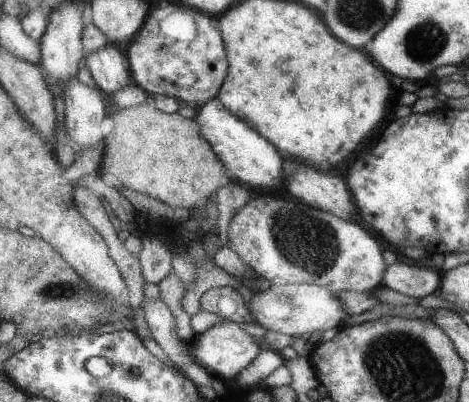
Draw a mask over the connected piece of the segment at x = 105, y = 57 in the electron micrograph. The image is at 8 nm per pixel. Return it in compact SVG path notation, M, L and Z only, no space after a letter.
M108 45L85 56L84 64L90 70L96 86L106 94L116 93L136 84L125 50Z

